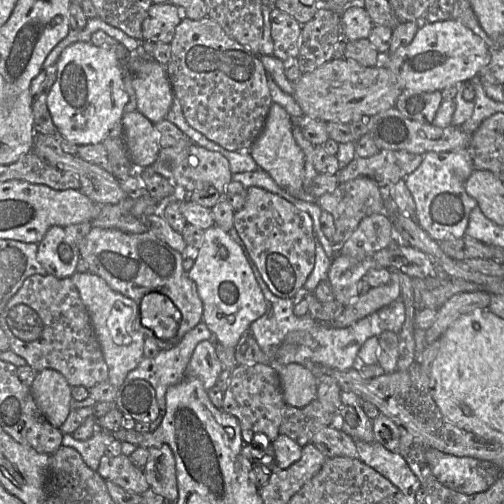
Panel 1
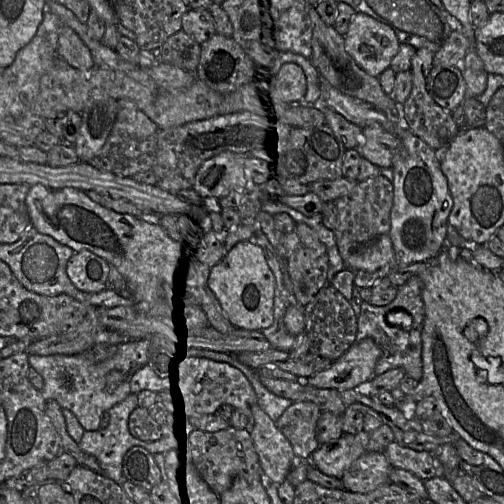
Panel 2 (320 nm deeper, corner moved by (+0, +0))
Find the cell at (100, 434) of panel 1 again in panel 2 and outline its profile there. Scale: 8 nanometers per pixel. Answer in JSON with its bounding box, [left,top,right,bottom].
[62,393,176,485]

